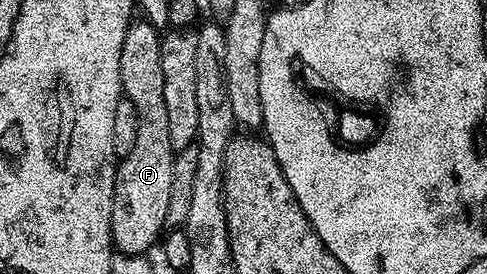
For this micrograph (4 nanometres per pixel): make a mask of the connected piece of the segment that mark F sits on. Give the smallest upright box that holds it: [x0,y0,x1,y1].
[111,17,175,255]

